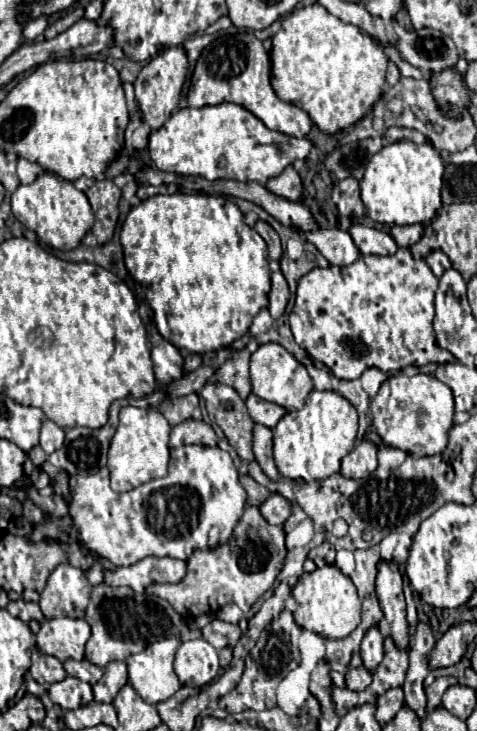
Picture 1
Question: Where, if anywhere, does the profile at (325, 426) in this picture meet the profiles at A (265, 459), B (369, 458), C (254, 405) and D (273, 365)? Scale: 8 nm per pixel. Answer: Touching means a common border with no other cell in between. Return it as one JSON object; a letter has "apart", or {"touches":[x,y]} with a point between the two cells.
{"A":{"touches":[273,456]},"B":{"touches":[343,457]},"C":{"touches":[279,419]},"D":{"touches":[303,404]}}

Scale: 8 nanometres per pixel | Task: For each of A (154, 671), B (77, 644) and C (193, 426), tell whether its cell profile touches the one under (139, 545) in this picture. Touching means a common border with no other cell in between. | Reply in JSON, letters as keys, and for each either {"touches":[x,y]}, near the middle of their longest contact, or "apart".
{"A":"apart","B":"apart","C":{"touches":[193,444]}}

